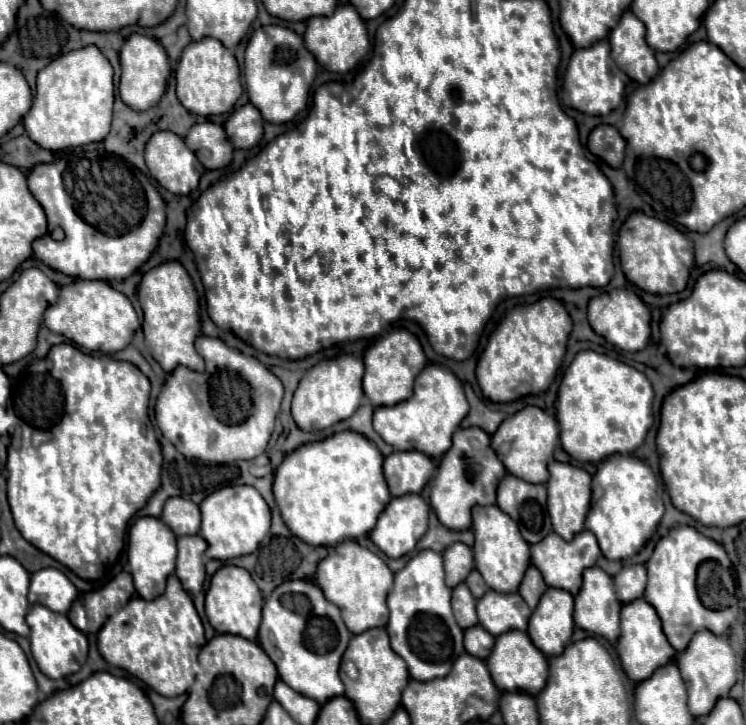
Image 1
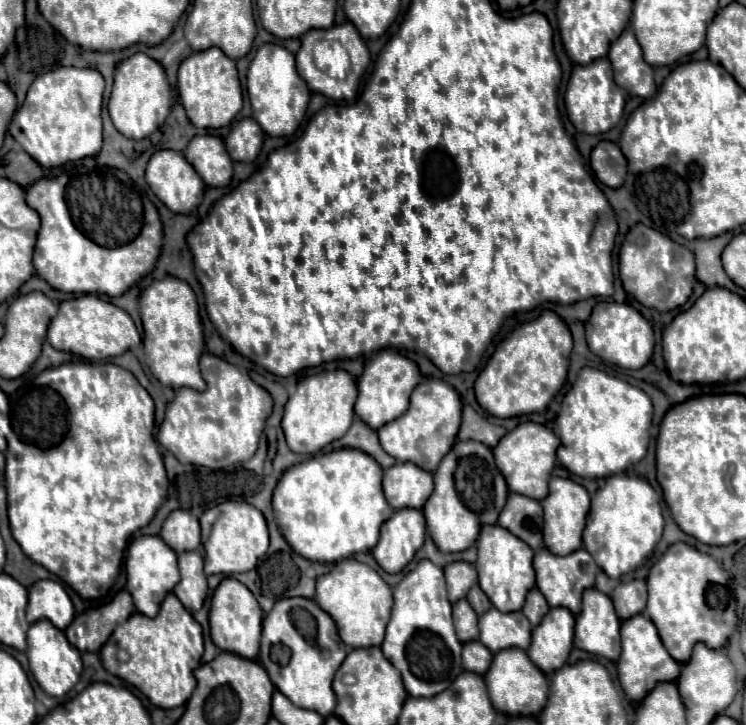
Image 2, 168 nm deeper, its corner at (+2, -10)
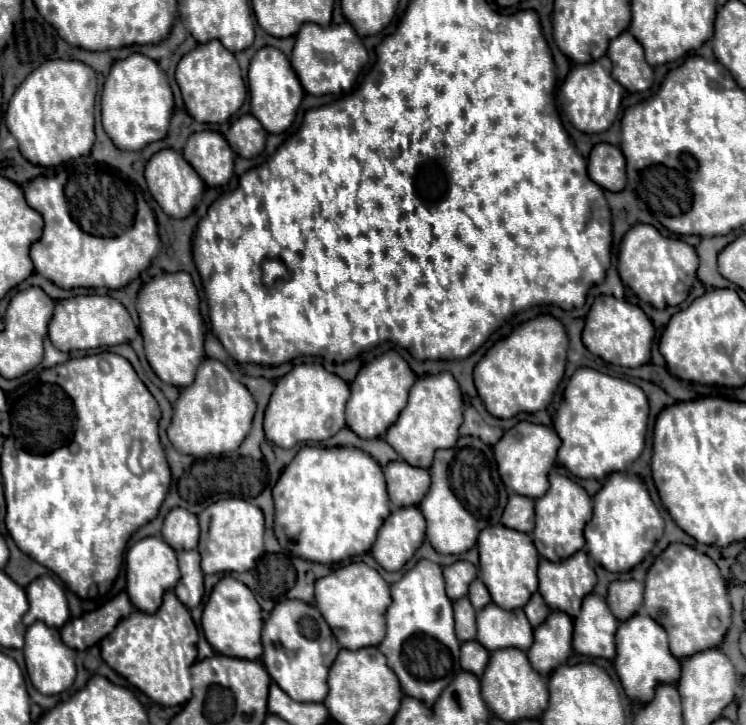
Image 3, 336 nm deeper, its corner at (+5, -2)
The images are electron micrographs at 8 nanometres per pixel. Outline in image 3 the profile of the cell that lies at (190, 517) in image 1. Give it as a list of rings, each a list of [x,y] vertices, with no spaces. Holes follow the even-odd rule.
[[[172,508],[164,518],[162,538],[168,542],[176,552],[180,550],[194,550],[198,546],[198,518],[184,508]]]

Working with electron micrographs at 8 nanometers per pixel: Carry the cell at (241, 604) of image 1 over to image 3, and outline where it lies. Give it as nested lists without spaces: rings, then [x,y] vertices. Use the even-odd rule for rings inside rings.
[[[224,576],[212,590],[204,614],[202,628],[210,646],[220,654],[232,654],[236,658],[258,660],[260,658],[260,630],[262,630],[262,608],[256,602],[252,590],[232,576]]]

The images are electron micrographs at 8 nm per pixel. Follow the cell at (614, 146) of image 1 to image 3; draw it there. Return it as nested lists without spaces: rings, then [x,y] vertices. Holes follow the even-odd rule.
[[[600,142],[592,148],[588,158],[588,174],[590,178],[610,190],[620,192],[626,186],[626,160],[618,146],[612,146],[608,142]]]

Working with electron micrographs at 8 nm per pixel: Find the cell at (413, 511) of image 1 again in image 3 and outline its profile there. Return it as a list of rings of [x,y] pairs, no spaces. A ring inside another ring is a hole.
[[[416,506],[396,508],[384,520],[370,552],[384,570],[396,572],[414,556],[424,540],[424,530],[424,516]]]

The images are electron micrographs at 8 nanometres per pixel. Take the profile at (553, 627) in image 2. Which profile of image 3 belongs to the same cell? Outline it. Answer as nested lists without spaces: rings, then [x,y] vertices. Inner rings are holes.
[[[552,610],[548,618],[534,628],[534,644],[530,646],[528,660],[532,668],[548,676],[556,666],[566,662],[572,650],[572,618],[560,610]]]

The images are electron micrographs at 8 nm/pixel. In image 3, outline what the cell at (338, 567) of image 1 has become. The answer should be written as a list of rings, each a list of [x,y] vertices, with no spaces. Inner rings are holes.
[[[352,562],[316,580],[314,606],[324,614],[328,626],[332,626],[342,648],[358,650],[360,646],[378,646],[386,634],[384,614],[390,606],[388,590],[390,586],[374,568],[364,562]]]

